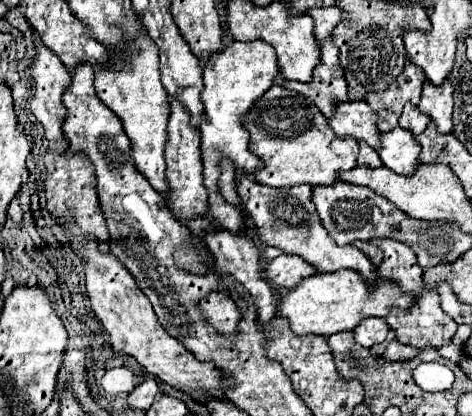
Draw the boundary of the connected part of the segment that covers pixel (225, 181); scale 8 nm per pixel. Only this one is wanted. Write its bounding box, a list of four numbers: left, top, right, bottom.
[219,159,245,211]

